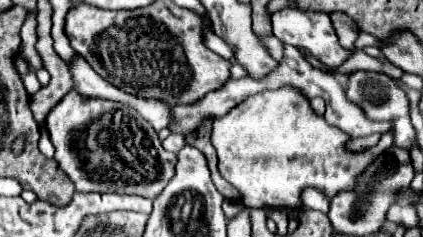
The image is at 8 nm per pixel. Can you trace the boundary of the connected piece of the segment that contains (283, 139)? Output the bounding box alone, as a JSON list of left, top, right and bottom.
[212,86,393,208]

